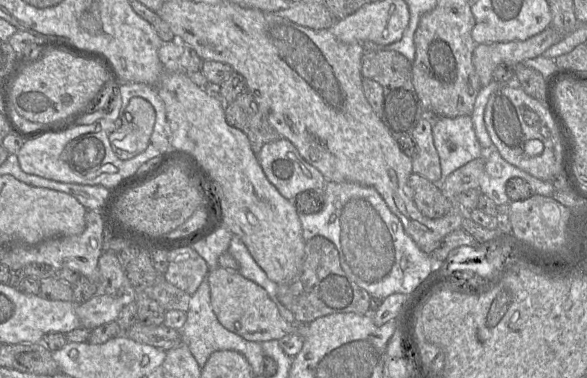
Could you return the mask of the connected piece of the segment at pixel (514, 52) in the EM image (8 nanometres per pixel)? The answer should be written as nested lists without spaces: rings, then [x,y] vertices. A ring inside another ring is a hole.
[[[549,26],[526,40],[477,44],[472,62],[481,87],[493,80],[493,71],[500,63],[518,64],[541,56],[562,38],[564,37]]]

